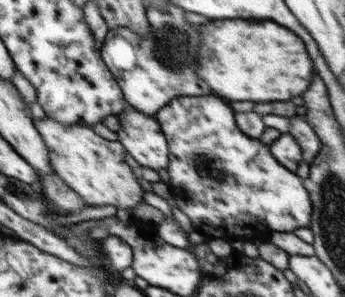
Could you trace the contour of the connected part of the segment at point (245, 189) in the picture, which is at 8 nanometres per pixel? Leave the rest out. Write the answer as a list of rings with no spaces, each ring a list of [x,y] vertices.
[[[178,96],[154,115],[165,134],[169,149],[169,192],[174,204],[189,216],[193,228],[211,239],[225,241],[268,239],[273,232],[292,233],[309,227],[312,201],[302,186],[302,178],[274,160],[270,148],[260,140],[248,138],[234,122],[232,108],[214,96]]]

